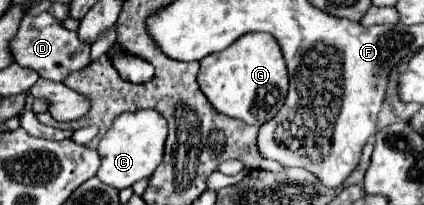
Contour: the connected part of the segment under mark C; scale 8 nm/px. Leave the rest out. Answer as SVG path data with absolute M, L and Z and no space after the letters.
M140 109L134 113L120 113L110 131L98 143L100 169L98 179L110 187L126 189L140 179L148 179L164 155L164 141L168 135L166 119L154 109Z

